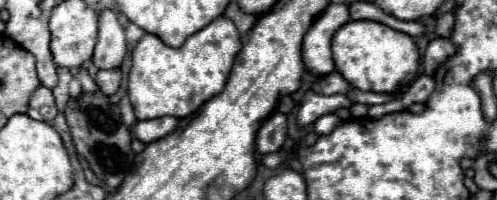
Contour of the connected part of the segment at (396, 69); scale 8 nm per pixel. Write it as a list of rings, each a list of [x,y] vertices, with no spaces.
[[[348,21],[332,39],[332,55],[336,71],[360,91],[394,93],[410,85],[420,67],[420,53],[414,39],[376,21]]]

